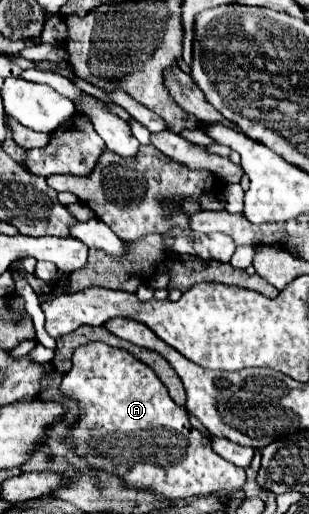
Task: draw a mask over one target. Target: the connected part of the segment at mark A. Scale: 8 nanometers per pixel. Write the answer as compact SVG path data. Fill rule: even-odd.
M106 343L78 347L72 355L72 369L64 375L60 389L76 397L84 409L84 417L72 429L68 443L92 467L122 475L126 485L150 487L152 493L164 497L194 497L242 489L246 481L244 469L214 453L210 441L190 425L186 409L170 399L154 371L128 351ZM152 447L156 453L138 453L142 449L152 451Z

